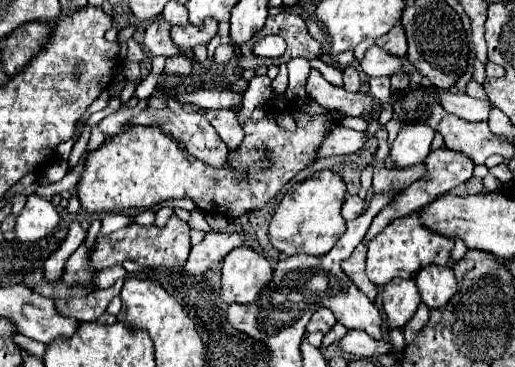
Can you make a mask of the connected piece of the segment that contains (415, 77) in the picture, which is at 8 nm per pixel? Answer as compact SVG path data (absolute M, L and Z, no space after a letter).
M372 45L364 59L362 59L362 69L366 75L394 75L402 69L406 69L410 73L410 81L412 83L424 83L422 75L418 71L412 69L412 65L406 59L394 59L394 55L388 55L384 49L380 49L378 45Z

